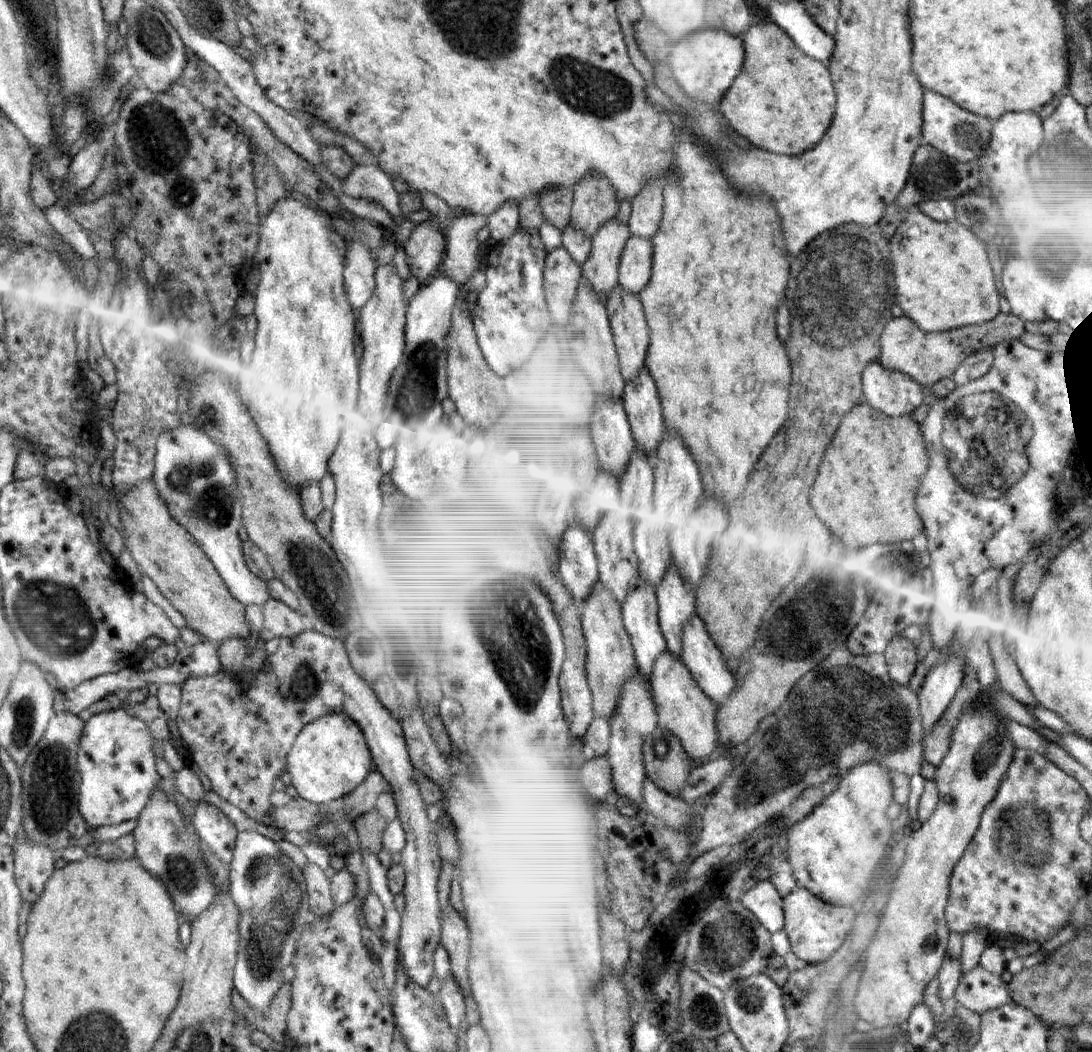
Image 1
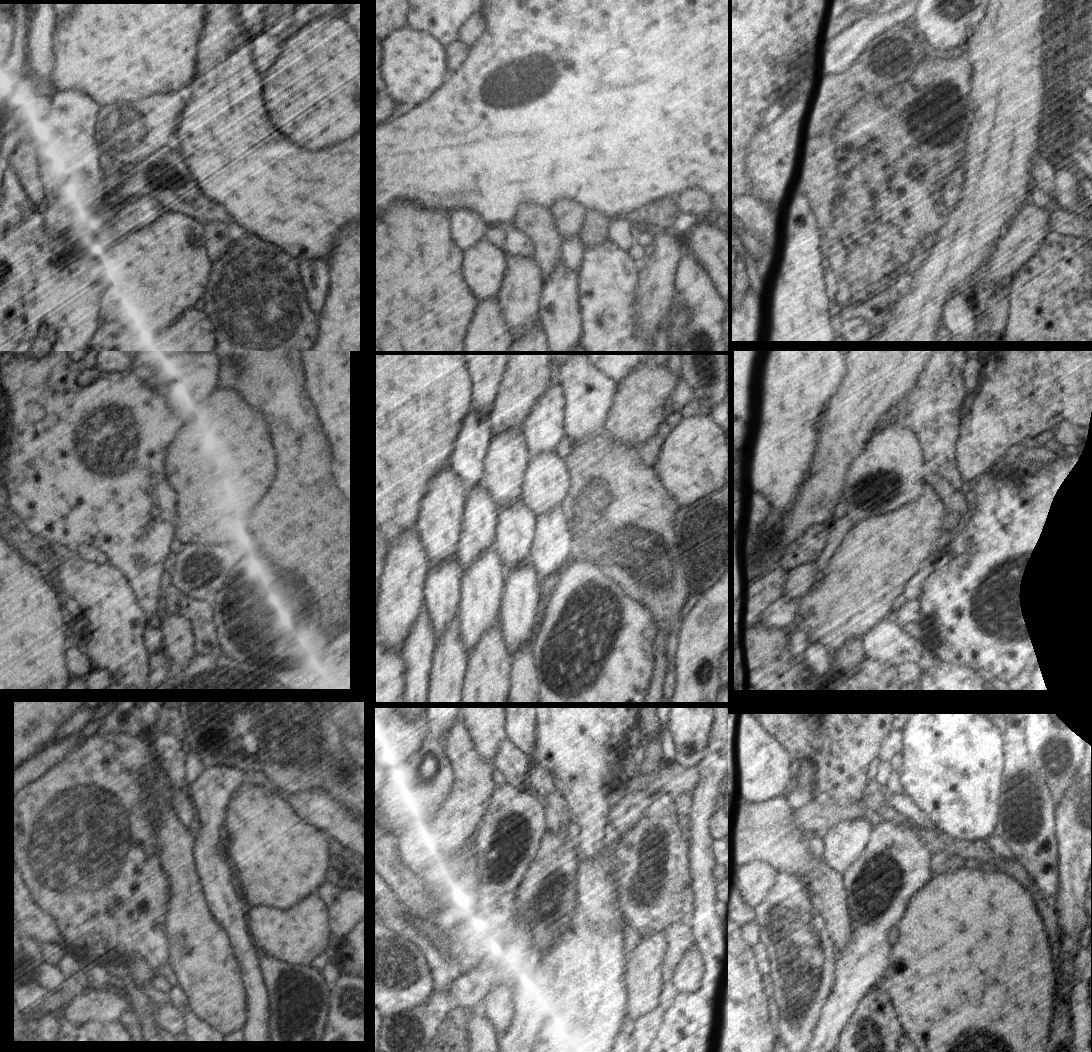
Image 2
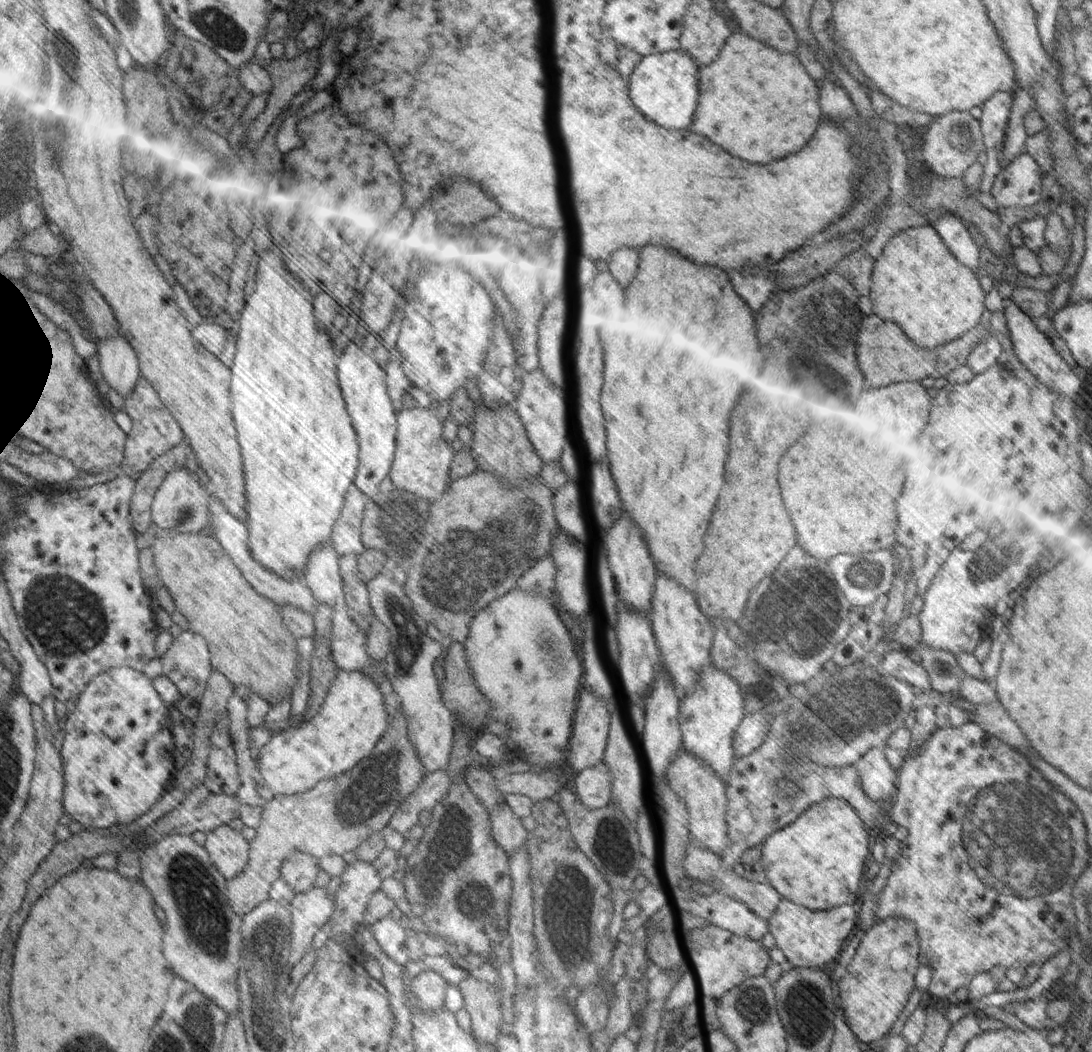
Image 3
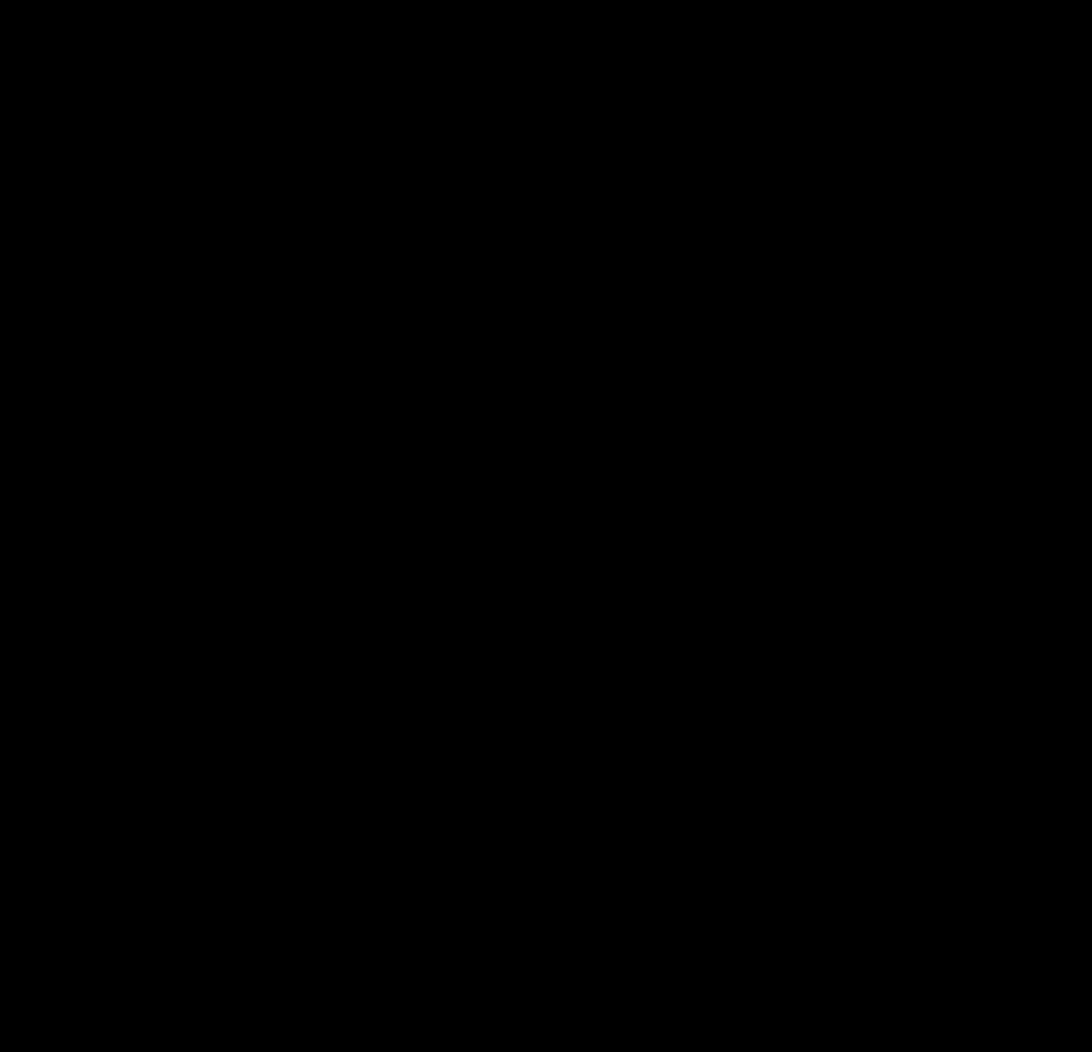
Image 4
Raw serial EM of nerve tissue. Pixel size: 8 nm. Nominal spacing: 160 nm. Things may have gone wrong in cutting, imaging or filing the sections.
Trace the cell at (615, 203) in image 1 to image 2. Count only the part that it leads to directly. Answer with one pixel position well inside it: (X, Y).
(535, 220)

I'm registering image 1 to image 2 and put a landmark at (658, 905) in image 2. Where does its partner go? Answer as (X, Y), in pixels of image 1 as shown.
(447, 904)

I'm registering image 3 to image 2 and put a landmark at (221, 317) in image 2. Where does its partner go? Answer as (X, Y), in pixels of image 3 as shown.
(865, 327)

